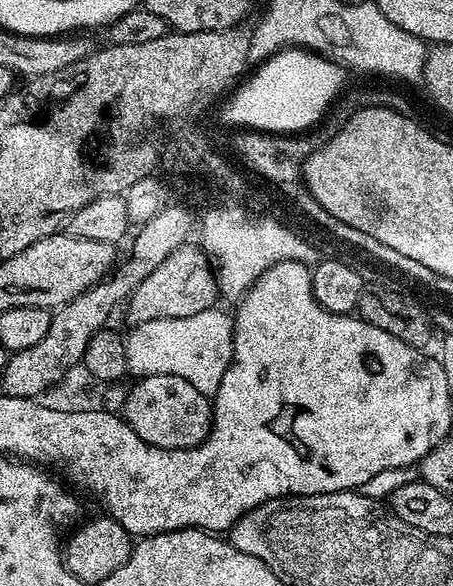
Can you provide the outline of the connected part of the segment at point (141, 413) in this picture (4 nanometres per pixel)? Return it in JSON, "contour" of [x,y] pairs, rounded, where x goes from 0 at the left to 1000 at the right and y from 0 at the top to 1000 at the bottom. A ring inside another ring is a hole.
{"contour":[[[320,638],[298,650],[274,679],[269,712],[287,732],[305,737],[316,754],[340,765],[408,768],[459,749],[468,735],[468,688],[461,674],[437,669],[437,662],[402,648],[402,642]]]}

